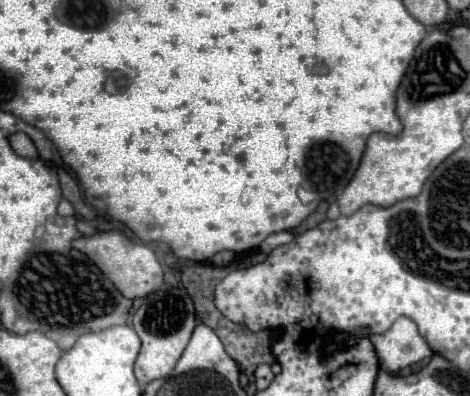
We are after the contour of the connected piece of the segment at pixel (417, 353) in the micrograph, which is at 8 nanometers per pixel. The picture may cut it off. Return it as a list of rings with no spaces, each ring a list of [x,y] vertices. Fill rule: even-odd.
[[[399,318],[385,334],[371,338],[379,356],[381,370],[397,374],[399,370],[433,356],[429,344],[419,336],[411,318]]]

